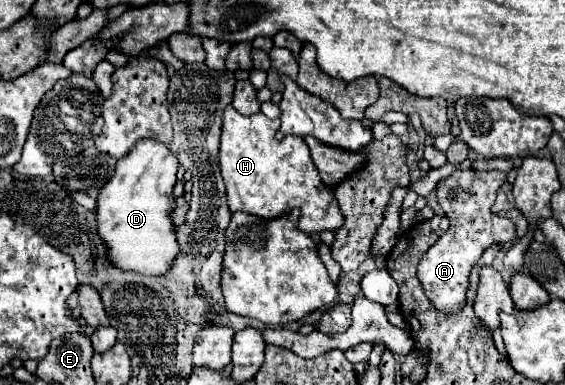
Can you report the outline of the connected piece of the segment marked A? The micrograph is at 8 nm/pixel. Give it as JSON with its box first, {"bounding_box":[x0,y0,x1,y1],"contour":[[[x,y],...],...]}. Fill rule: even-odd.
{"bounding_box":[418,171,516,313],"contour":[[[454,171],[436,187],[438,203],[450,219],[450,229],[438,239],[440,247],[438,243],[432,245],[432,249],[428,249],[428,253],[420,261],[418,279],[422,281],[428,299],[442,313],[458,313],[464,307],[470,269],[482,257],[484,249],[494,243],[500,245],[504,241],[516,239],[516,225],[510,219],[502,219],[490,211],[504,181],[506,173],[500,171]],[[450,189],[460,189],[458,199],[450,199]]]}

